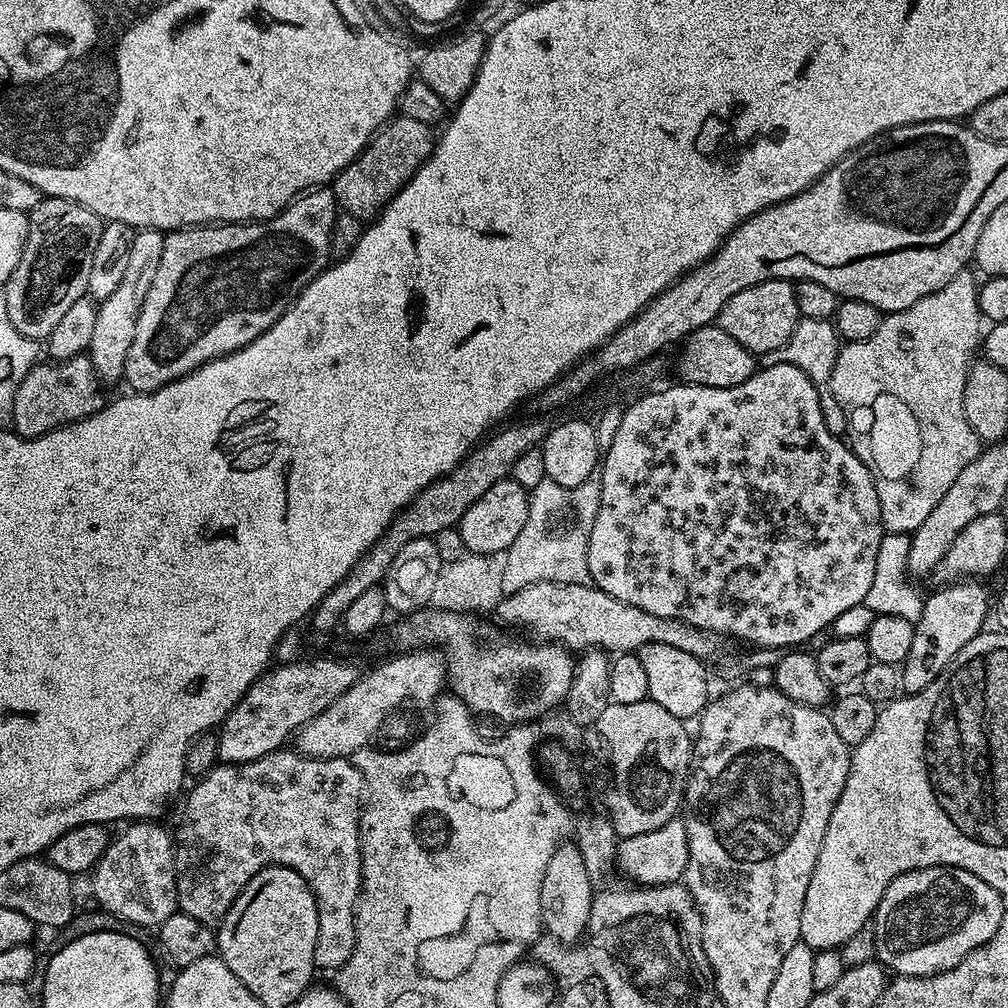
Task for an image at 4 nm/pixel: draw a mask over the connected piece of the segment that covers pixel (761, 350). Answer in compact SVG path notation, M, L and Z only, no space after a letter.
M767 280L758 286L738 290L734 298L726 301L718 317L718 326L726 334L730 334L734 342L746 346L748 352L761 357L768 351L782 347L794 333L800 319L793 281Z

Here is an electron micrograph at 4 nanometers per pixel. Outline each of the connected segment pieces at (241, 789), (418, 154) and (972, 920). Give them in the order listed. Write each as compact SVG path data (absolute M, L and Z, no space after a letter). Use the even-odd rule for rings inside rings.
M279 750L270 752L256 761L248 761L245 764L217 763L216 767L207 776L197 779L184 804L184 813L180 816L180 825L174 828L174 847L176 850L176 902L179 911L190 914L190 918L198 918L203 924L219 925L224 915L230 910L230 906L238 898L240 891L247 886L250 878L258 874L264 868L272 864L292 868L298 874L302 874L304 881L310 886L310 890L316 899L318 906L318 942L314 942L314 962L317 969L332 968L339 970L354 954L354 942L356 941L356 906L360 903L360 887L362 886L362 854L360 853L360 813L366 803L364 790L364 775L357 770L351 759L339 756L338 758L314 758L303 756L298 751Z
M397 115L388 121L371 140L368 141L358 158L350 162L336 175L330 187L336 195L337 205L343 211L354 214L354 218L368 222L379 216L380 211L396 197L408 179L432 157L434 132L418 118Z
M916 868L890 882L876 907L874 931L876 933L875 959L889 973L896 976L933 976L950 970L978 946L990 942L1002 922L1006 910L1005 897L994 886L986 886L982 878L961 868Z

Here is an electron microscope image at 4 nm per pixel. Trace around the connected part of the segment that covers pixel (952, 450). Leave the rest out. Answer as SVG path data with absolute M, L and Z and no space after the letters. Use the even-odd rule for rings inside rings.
M965 270L954 274L942 290L934 290L934 294L926 294L926 298L918 298L914 306L906 306L906 310L887 313L881 319L878 330L870 334L870 338L862 338L862 342L847 342L840 348L837 354L837 362L834 363L832 377L829 380L828 388L831 393L841 404L842 410L845 411L847 426L846 440L858 459L872 471L872 477L878 490L878 502L882 510L882 522L885 529L891 532L905 532L911 534L915 532L922 522L930 515L930 510L942 502L942 497L946 490L950 490L950 485L954 483L954 478L974 462L976 455L982 450L981 440L974 434L970 422L966 422L966 410L962 410L962 398L966 394L966 380L968 373L974 363L974 357L977 355L978 345L982 340L982 317L980 314L980 303L978 302L978 280L971 276L971 271Z

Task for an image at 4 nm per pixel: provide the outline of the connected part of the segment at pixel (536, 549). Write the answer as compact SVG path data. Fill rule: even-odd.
M598 466L596 467L595 470L593 470L590 478L587 479L586 482L582 484L582 486L576 489L566 489L558 485L558 482L554 481L554 479L550 478L549 476L544 476L542 478L542 481L538 482L536 486L529 489L526 523L524 526L522 526L521 533L518 534L514 542L512 542L511 546L509 547L510 551L512 551L512 554L510 554L510 562L508 562L508 570L506 570L506 580L504 580L504 588L506 588L506 590L512 591L512 593L518 593L526 586L533 585L534 582L542 582L542 581L566 582L567 584L574 584L574 585L584 585L584 584L589 585L591 583L591 580L589 578L589 534L588 528L584 527L584 525L586 526L591 525L592 520L596 517L596 512L600 506L600 498L601 498L601 467ZM572 512L574 512L577 520L580 523L584 524L582 528L558 528L556 526L552 526L556 522L560 521L563 518L563 516L568 516Z

